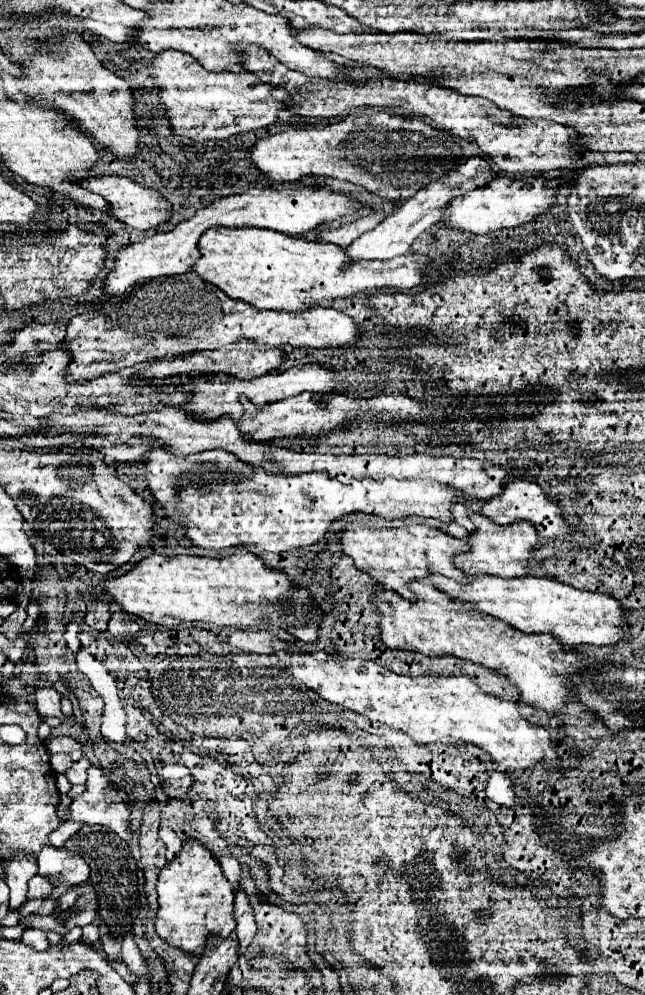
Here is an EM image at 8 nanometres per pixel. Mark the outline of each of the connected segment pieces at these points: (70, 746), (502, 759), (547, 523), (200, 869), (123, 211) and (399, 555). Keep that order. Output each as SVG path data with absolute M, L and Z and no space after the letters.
M56 736L56 738L48 738L48 750L50 754L56 754L56 752L66 752L72 756L72 760L80 760L82 758L82 746L80 742L76 742L74 738L70 736Z
M286 650L286 656L292 658L294 664L286 666L284 670L294 676L296 680L302 680L302 684L312 686L322 694L322 698L332 704L332 710L350 710L364 714L370 720L378 720L388 724L390 728L406 732L416 744L430 744L438 742L446 736L462 740L462 742L472 742L480 746L484 752L488 752L504 770L524 770L530 768L532 764L544 760L548 764L554 764L558 760L556 750L550 744L550 732L538 724L528 722L524 716L520 716L516 702L506 702L500 700L492 694L486 694L476 686L472 678L462 676L404 676L404 674L394 674L382 666L378 666L372 660L362 660L362 658L326 658L318 660L316 654L308 652L296 652L296 650Z
M506 476L506 486L502 486L502 494L498 494L492 500L484 500L478 512L486 518L492 518L492 522L496 524L528 520L530 524L534 524L538 534L544 538L566 538L568 536L568 524L562 518L562 510L554 502L550 502L548 496L542 492L542 488L530 478Z
M184 840L180 854L174 856L158 874L158 916L156 932L170 946L188 950L194 956L202 956L206 936L210 932L226 938L234 930L234 892L232 884L224 876L218 860L198 840Z
M98 176L98 178L88 178L82 180L82 186L94 194L100 194L108 200L110 204L110 216L136 228L136 230L150 230L150 228L158 228L162 224L166 224L172 218L172 206L170 202L158 194L158 190L154 188L146 188L138 182L134 182L132 178L124 178L124 176Z
M350 522L340 536L340 546L342 552L354 560L354 566L370 574L380 588L394 590L408 600L412 600L412 594L406 584L414 578L424 578L438 572L442 576L454 578L456 582L466 582L466 576L452 564L452 554L468 550L468 544L426 524L410 524L402 528L368 528L364 524Z

